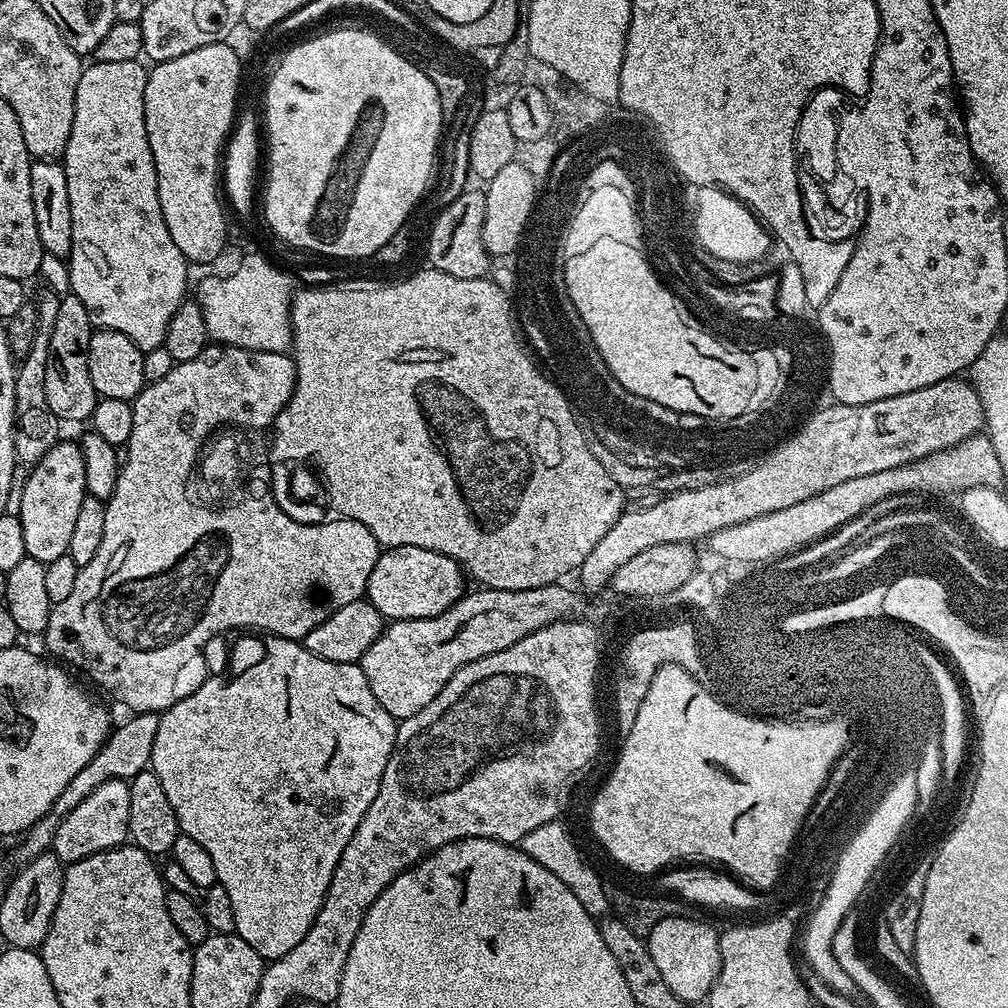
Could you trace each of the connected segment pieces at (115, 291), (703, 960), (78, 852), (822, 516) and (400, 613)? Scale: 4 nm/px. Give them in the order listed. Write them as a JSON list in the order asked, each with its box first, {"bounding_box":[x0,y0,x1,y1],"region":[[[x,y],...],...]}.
[{"bounding_box":[62,60,190,352],"region":[[[140,60],[130,62],[92,62],[88,68],[81,71],[74,98],[74,126],[70,130],[70,142],[66,142],[66,150],[62,157],[62,163],[66,170],[66,186],[70,189],[70,222],[72,223],[72,249],[66,261],[68,267],[68,284],[71,295],[86,306],[86,314],[90,314],[90,322],[93,329],[105,328],[106,330],[118,330],[118,334],[126,334],[134,346],[138,346],[144,352],[149,352],[161,347],[170,326],[170,318],[178,310],[178,306],[185,303],[184,291],[188,288],[188,271],[190,265],[185,260],[182,250],[174,246],[174,238],[170,238],[170,230],[166,230],[166,218],[162,214],[162,202],[158,198],[158,178],[154,166],[154,154],[150,150],[150,138],[146,134],[146,114],[144,113],[144,95],[146,94],[146,82],[149,69],[143,68]]]},{"bounding_box":[646,916,720,1006],"region":[[[668,916],[646,937],[650,958],[654,958],[662,982],[666,982],[666,986],[670,986],[670,990],[674,990],[679,1000],[688,1006],[707,997],[720,973],[720,932],[706,921],[696,919]]]},{"bounding_box":[51,780,130,866],"region":[[[111,780],[102,782],[92,794],[87,795],[58,826],[54,834],[51,851],[55,852],[60,863],[67,866],[86,858],[90,854],[105,852],[111,848],[121,847],[129,839],[130,822],[129,781]]]},{"bounding_box":[716,434,1006,562],"region":[[[977,434],[906,466],[894,466],[894,470],[882,470],[878,474],[862,474],[862,478],[838,482],[838,486],[830,486],[830,490],[794,502],[794,506],[784,509],[784,524],[778,525],[776,532],[770,532],[766,526],[758,526],[760,524],[748,524],[743,530],[721,533],[716,550],[721,556],[719,559],[724,562],[764,559],[765,556],[776,555],[776,552],[791,552],[825,539],[856,516],[870,510],[875,503],[891,496],[917,493],[940,498],[944,496],[943,492],[959,494],[978,486],[1000,488],[1003,480],[1006,480],[1006,473],[1002,470],[1002,462],[998,462],[992,439],[986,434]]]},{"bounding_box":[366,546,466,621],"region":[[[410,546],[389,548],[381,551],[374,570],[370,570],[366,599],[389,621],[420,621],[442,614],[465,595],[464,580],[466,576],[460,565],[434,550]]]}]

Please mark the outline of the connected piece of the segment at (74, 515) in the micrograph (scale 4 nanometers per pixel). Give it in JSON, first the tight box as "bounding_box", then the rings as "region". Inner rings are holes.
{"bounding_box":[19,438,86,564],"region":[[[67,438],[61,439],[32,465],[32,473],[26,478],[19,518],[27,556],[43,564],[67,556],[74,521],[78,519],[78,510],[86,493],[84,450],[79,443],[71,444]]]}

